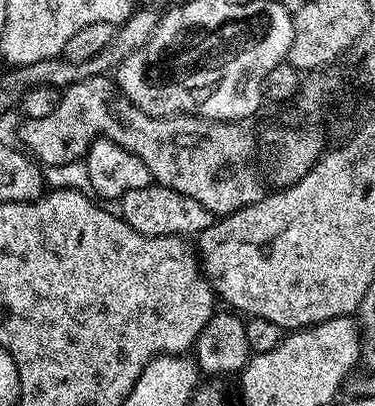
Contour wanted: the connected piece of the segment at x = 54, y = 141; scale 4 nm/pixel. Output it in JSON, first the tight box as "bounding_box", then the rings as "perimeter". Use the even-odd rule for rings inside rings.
{"bounding_box":[20,76,264,215],"perimeter":[[[100,76],[66,87],[62,93],[62,101],[56,111],[52,111],[52,115],[44,115],[42,119],[25,118],[20,125],[20,141],[43,166],[49,167],[82,161],[91,143],[99,137],[106,137],[135,153],[144,163],[144,167],[148,167],[151,178],[157,184],[180,191],[190,199],[196,199],[196,203],[208,207],[212,214],[225,215],[261,201],[264,196],[264,188],[258,182],[258,173],[254,170],[254,137],[246,127],[242,123],[208,121],[205,117],[150,117],[123,95],[117,80]]]}

